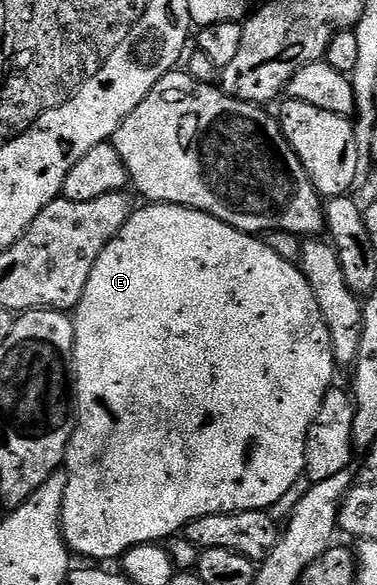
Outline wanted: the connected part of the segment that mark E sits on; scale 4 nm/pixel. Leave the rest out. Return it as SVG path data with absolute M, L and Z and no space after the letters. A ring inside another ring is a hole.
M147 204L144 210L136 209L131 219L117 232L105 252L97 256L97 264L93 264L93 272L89 272L89 284L85 284L85 292L73 311L75 323L75 364L73 367L73 386L75 389L75 404L77 417L75 431L71 442L67 446L65 469L67 471L67 487L65 488L65 500L63 501L63 539L67 541L67 549L72 555L87 558L83 560L95 560L91 558L115 558L122 559L127 550L134 546L147 543L162 543L164 540L178 535L193 520L201 516L213 516L214 514L232 514L233 512L245 512L246 510L270 511L291 489L295 481L304 477L307 465L305 464L305 444L307 433L317 416L317 408L321 408L321 400L325 392L331 389L336 381L337 367L333 356L333 344L329 340L329 328L321 316L321 308L317 308L317 296L313 296L313 288L305 280L302 269L296 263L281 260L273 248L269 248L262 237L254 234L246 234L221 220L217 220L212 214L206 214L200 210L194 210L188 206L169 206L166 204Z

